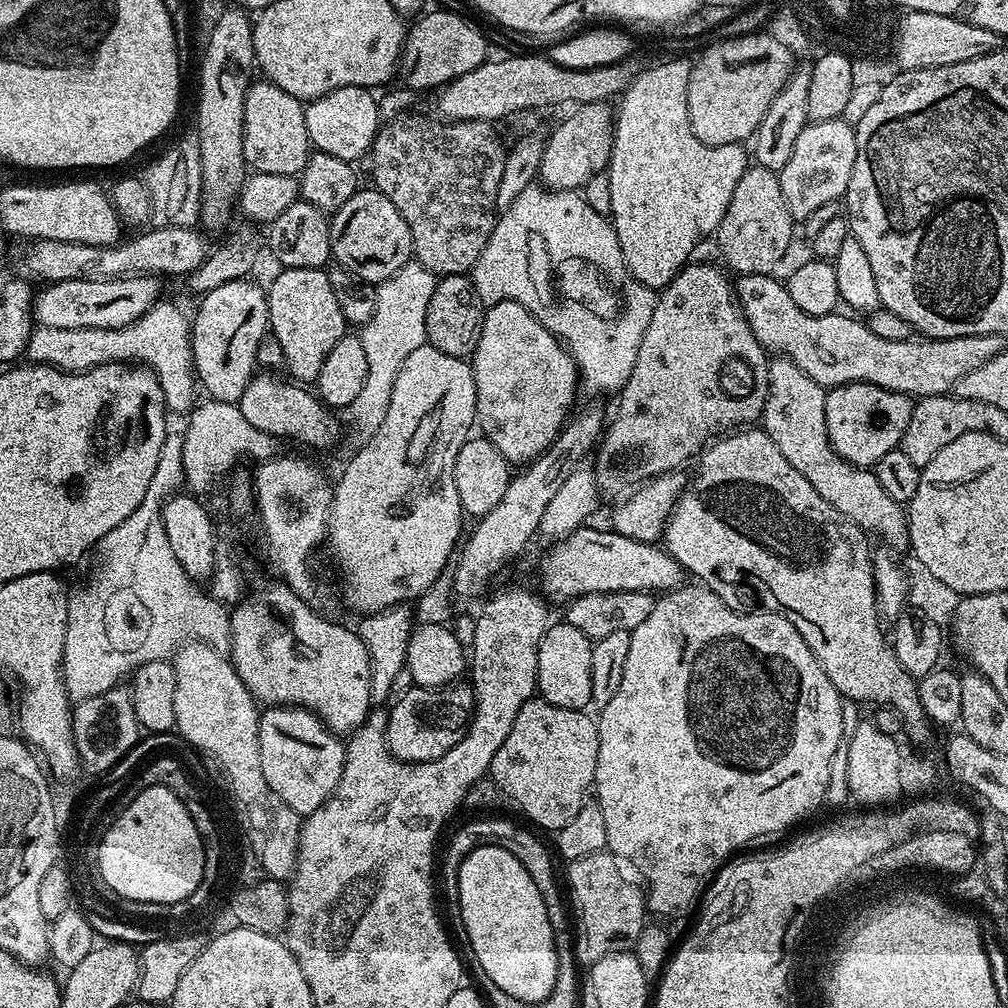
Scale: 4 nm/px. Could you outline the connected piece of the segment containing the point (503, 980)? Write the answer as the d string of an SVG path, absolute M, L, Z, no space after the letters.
M483 844L475 848L454 873L456 896L460 899L460 920L464 923L464 932L472 943L472 952L480 963L480 972L506 994L522 1002L539 1006L554 988L558 962L556 961L556 943L546 910L546 902L526 866L514 858L505 848L493 844Z

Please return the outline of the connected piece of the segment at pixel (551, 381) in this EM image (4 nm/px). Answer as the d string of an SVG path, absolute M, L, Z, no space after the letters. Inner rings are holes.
M503 300L485 311L482 334L470 357L470 363L476 387L476 424L484 431L481 432L483 439L498 446L498 450L512 466L527 465L543 455L553 446L561 429L565 427L573 411L571 408L576 400L576 388L578 392L578 369L568 349L521 304Z

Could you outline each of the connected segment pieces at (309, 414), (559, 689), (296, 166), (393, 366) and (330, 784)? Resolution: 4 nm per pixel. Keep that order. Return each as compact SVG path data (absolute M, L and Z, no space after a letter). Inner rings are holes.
M268 370L261 371L253 375L246 390L242 390L239 408L243 423L253 433L264 433L284 442L297 440L298 443L309 444L312 448L330 447L339 438L340 430L342 431L337 417L309 389L309 393L304 389L307 387L287 379L279 380L276 376L279 375Z
M566 622L553 623L545 632L538 646L538 666L536 667L536 687L539 695L554 706L587 709L592 704L590 686L590 658L593 641L582 630L574 630Z
M263 78L253 79L244 103L242 150L245 165L252 172L299 177L310 155L310 141L304 117L305 105Z
M415 258L390 274L380 284L375 285L376 301L374 312L360 332L360 341L365 347L366 381L361 393L351 402L348 408L338 412L339 421L345 426L352 426L358 433L359 441L366 441L382 426L386 419L386 410L390 410L390 394L394 394L394 378L402 370L402 362L414 354L427 341L426 306L430 306L430 294L434 294L438 277Z
M265 707L260 714L258 746L266 782L272 784L282 802L286 802L286 806L290 806L290 810L297 812L301 818L307 818L321 808L332 797L342 778L345 741L324 727L320 717L306 708Z

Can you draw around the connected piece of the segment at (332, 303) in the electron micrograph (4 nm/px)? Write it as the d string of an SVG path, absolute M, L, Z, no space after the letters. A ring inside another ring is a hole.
M285 268L277 273L272 285L266 288L270 334L278 338L278 346L282 346L286 372L289 372L287 375L296 382L314 382L322 370L322 362L326 362L326 354L334 350L338 338L346 335L342 309L338 306L328 272L324 268Z

